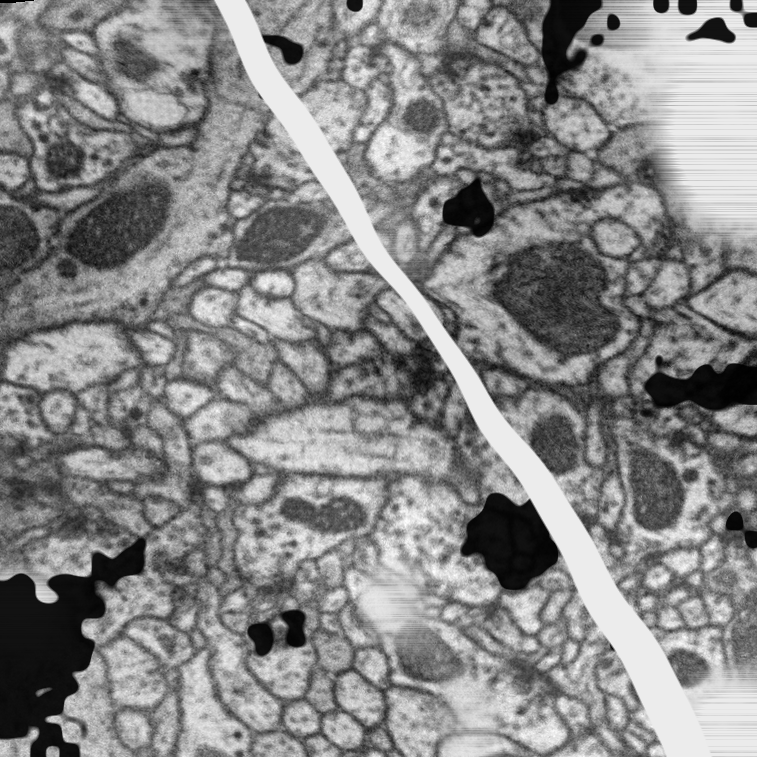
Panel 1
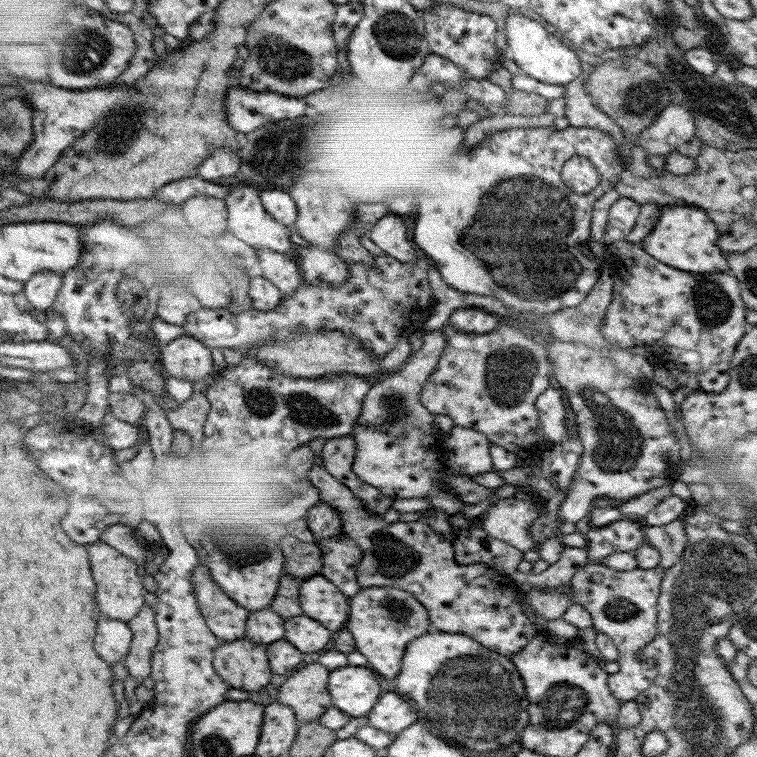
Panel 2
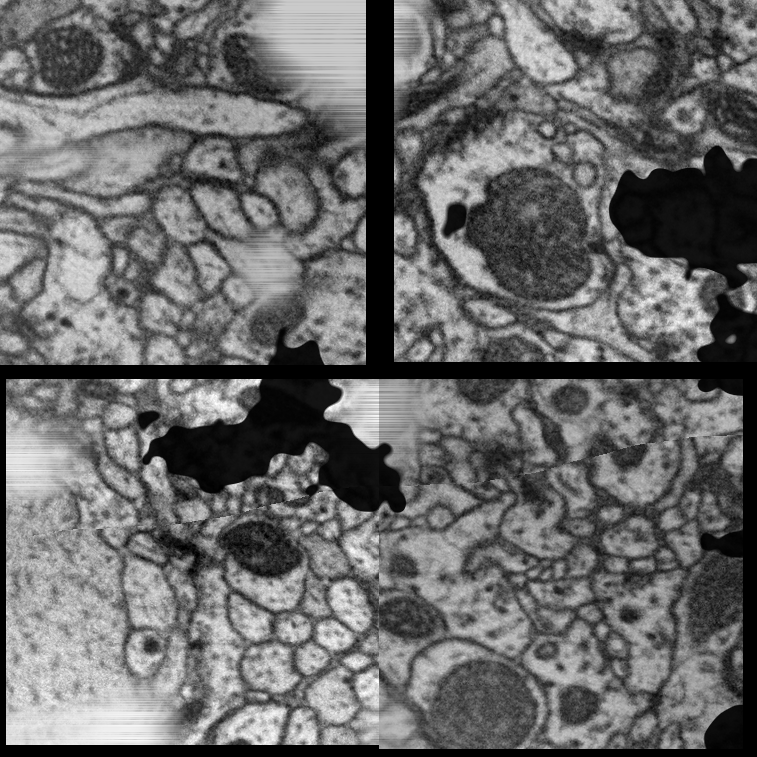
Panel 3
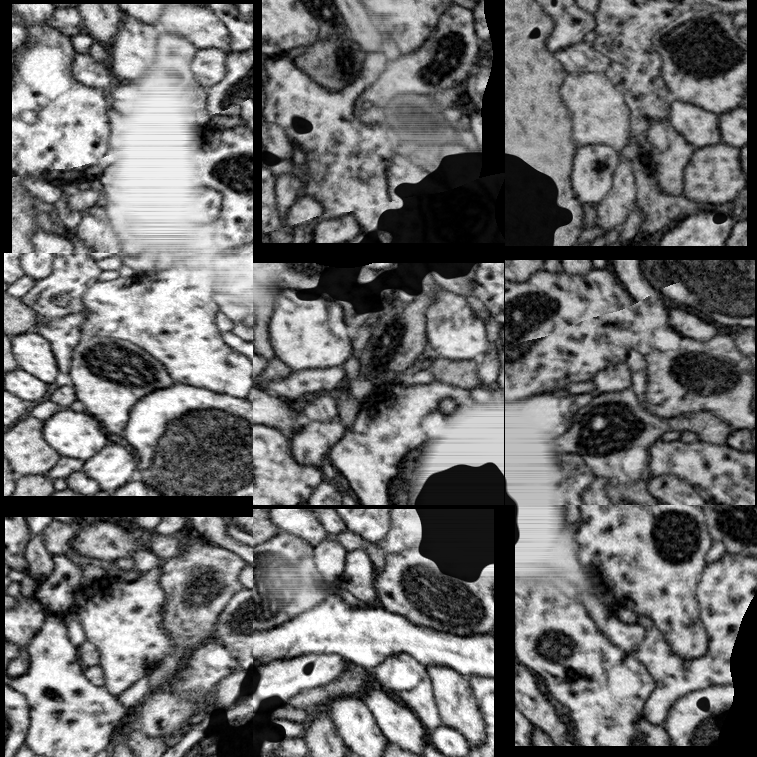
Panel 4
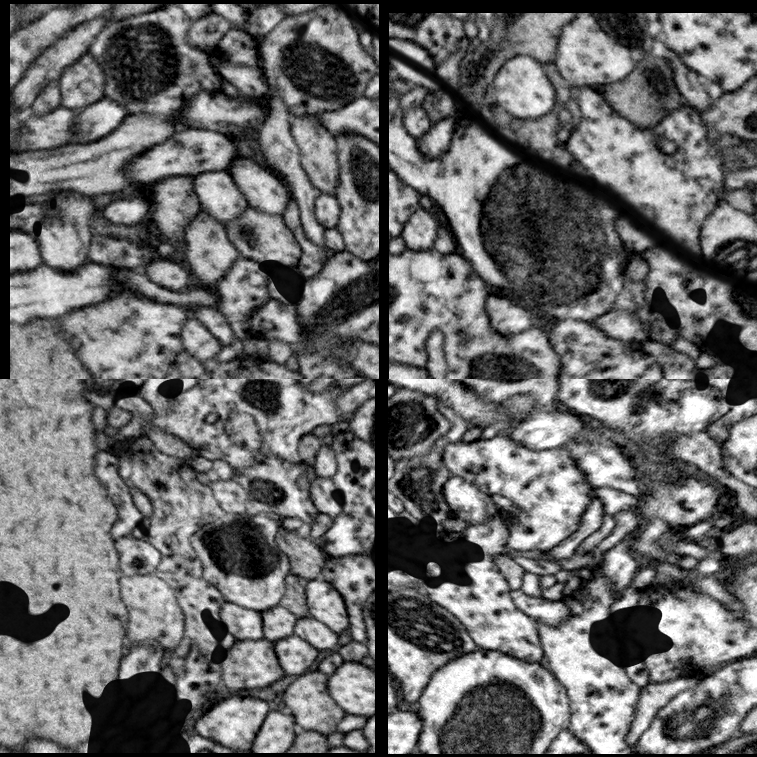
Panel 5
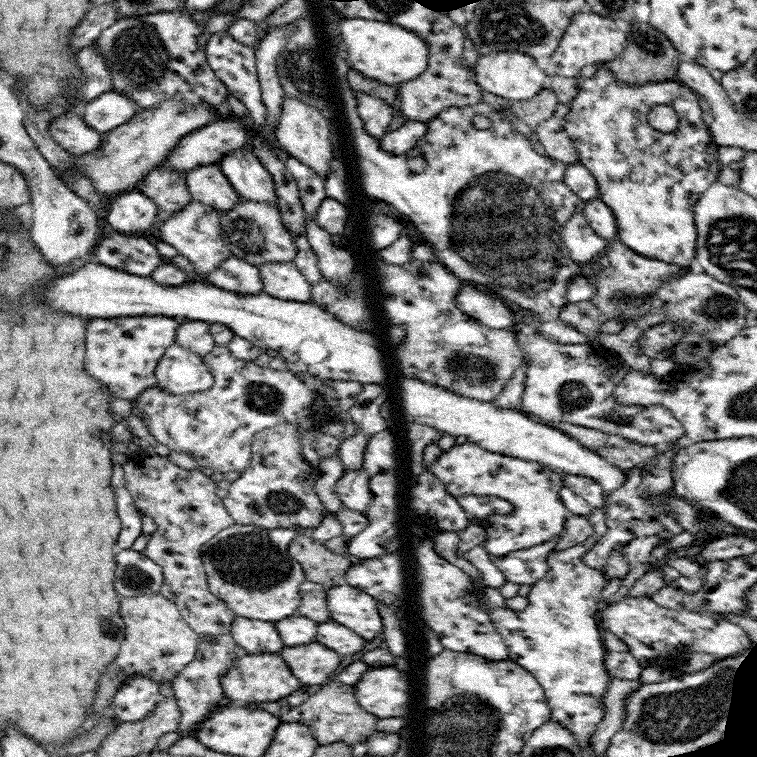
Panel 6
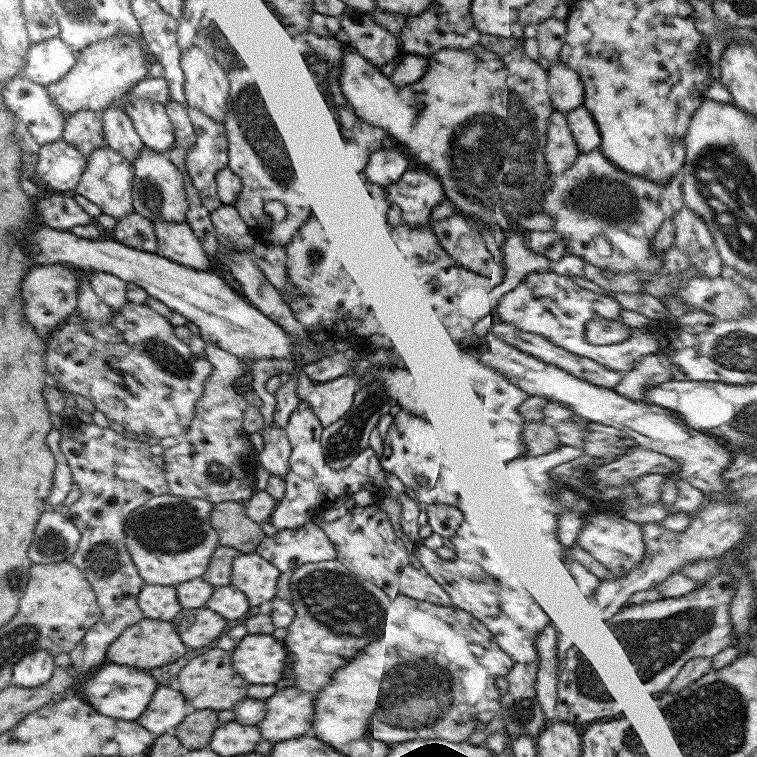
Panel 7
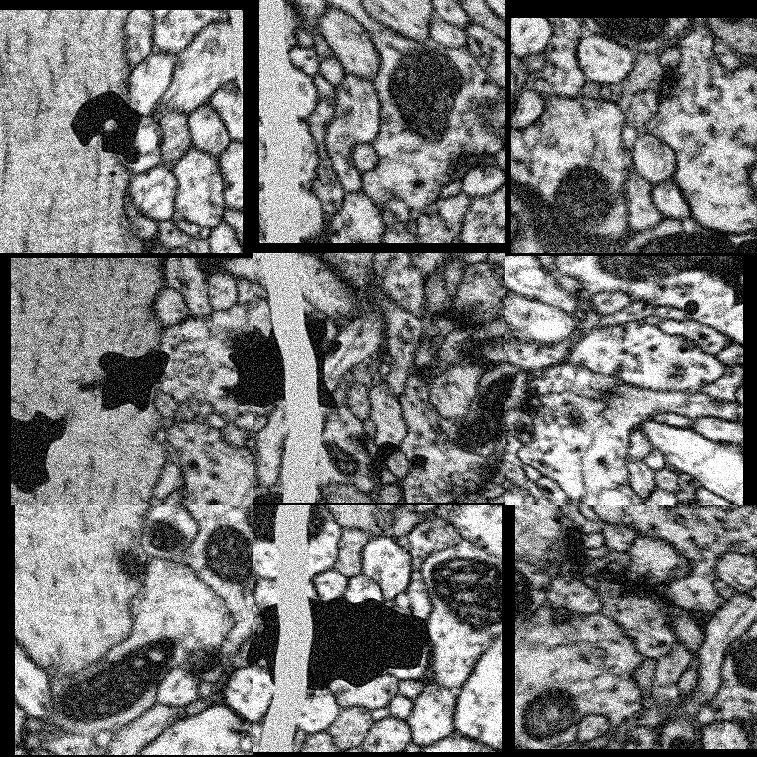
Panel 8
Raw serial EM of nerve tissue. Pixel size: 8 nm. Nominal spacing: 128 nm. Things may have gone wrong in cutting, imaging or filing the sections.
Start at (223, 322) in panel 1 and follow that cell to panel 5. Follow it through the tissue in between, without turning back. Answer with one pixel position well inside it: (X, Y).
(219, 197)

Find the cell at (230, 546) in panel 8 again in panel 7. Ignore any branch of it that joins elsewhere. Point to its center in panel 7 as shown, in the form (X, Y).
(113, 474)

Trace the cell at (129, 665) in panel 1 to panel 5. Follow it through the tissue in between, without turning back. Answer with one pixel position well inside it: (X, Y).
(154, 615)

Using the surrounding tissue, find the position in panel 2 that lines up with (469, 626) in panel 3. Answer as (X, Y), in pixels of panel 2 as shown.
(461, 621)

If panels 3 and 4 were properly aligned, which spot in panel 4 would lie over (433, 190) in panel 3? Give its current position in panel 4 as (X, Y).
(355, 470)

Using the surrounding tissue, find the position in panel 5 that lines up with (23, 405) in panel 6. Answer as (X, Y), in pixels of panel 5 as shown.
(17, 392)

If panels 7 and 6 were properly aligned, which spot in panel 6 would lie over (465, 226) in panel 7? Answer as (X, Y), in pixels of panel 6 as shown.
(478, 283)

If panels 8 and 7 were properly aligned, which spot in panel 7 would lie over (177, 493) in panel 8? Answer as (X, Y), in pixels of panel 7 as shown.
(68, 499)

